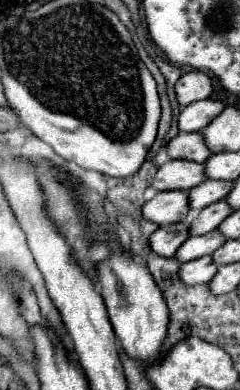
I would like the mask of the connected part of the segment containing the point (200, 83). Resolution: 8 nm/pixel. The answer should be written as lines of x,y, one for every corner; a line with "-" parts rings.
188,71
176,83
176,99
180,105
190,105
200,99
208,99
212,93
212,81
202,71

